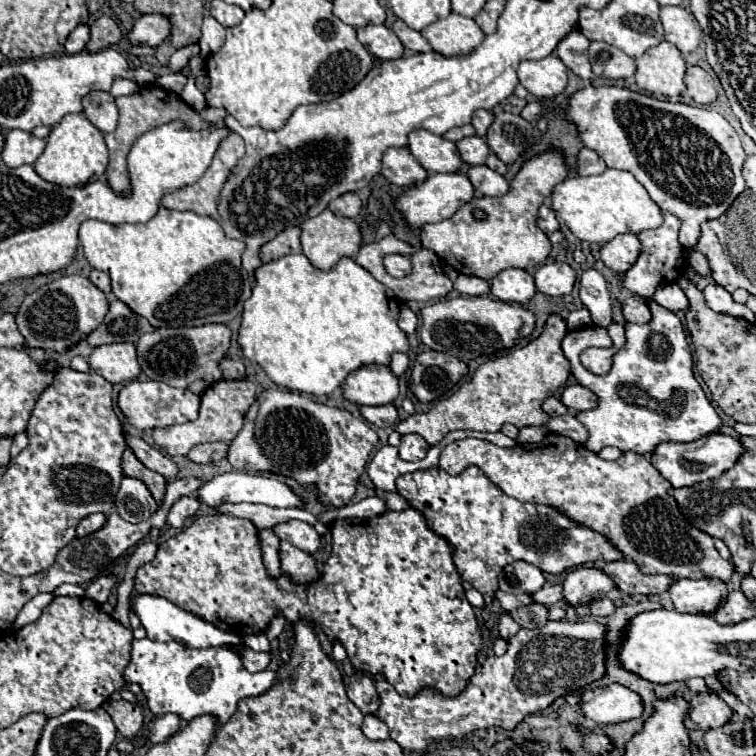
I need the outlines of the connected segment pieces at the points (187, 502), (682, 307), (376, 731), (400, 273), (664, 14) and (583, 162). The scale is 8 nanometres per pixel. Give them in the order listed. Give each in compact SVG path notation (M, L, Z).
M188 495L180 501L176 501L172 505L170 515L168 515L168 525L176 527L176 529L182 529L186 525L186 519L190 519L198 509L200 509L200 501L196 499L196 495Z
M666 283L666 285L660 285L654 293L654 301L670 311L686 311L690 307L688 303L688 297L684 295L684 291L680 289L678 283Z
M364 715L362 731L368 739L388 739L388 735L390 735L388 725L384 721L380 721L376 715Z
M386 255L384 267L392 277L406 277L412 271L412 263L406 255Z
M662 7L660 21L664 25L664 39L676 45L682 53L692 53L698 47L702 29L690 11L684 7Z
M582 149L580 155L578 155L578 173L580 175L600 175L604 173L608 167L604 163L604 159L590 151L590 149Z

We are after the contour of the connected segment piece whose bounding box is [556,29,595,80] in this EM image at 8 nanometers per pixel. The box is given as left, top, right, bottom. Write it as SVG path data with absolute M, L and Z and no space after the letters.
M574 29L558 43L556 55L580 79L592 80L595 77L590 69L590 61L588 61L588 45L590 45L590 41L578 29Z

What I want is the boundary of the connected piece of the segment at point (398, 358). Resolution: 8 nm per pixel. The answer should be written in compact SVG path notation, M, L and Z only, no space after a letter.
M396 353L392 355L392 363L390 363L390 371L394 377L400 377L404 371L408 369L408 357L404 353Z

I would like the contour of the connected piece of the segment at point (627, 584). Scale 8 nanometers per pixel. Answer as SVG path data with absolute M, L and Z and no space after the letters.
M620 559L612 563L604 563L602 571L614 581L614 585L628 595L660 595L668 591L672 577L668 575L644 575L636 567L636 563Z

